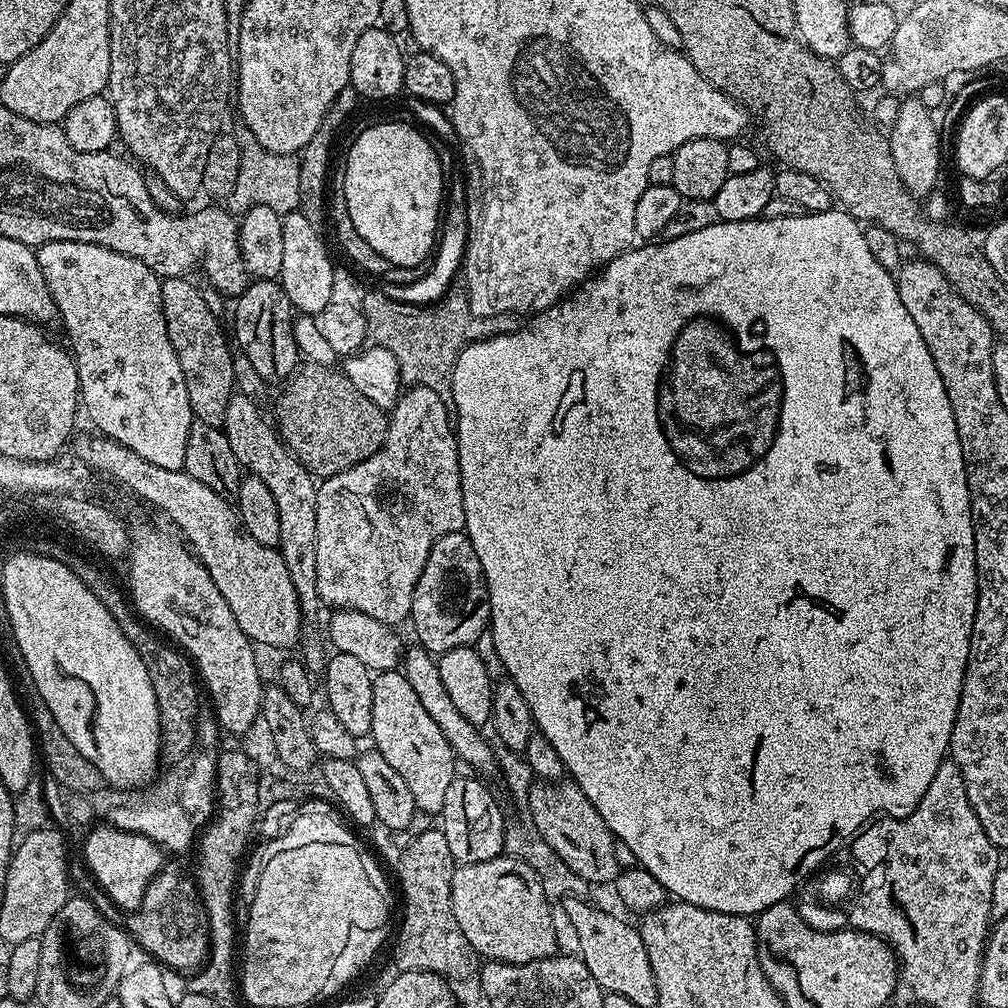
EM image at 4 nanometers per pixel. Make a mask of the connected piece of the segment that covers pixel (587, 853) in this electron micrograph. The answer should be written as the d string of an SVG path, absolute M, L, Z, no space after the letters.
M536 782L526 797L530 823L536 827L538 834L570 866L578 878L584 880L585 885L608 884L611 885L616 875L621 872L618 858L614 858L614 842L610 826L594 810L590 798L582 794L582 790L575 782Z

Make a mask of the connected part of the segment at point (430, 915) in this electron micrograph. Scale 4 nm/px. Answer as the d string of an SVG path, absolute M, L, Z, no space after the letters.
M439 827L428 828L420 832L404 848L400 861L396 864L396 876L400 879L398 892L404 895L404 921L400 924L400 937L396 940L397 973L419 970L433 972L443 976L449 982L468 980L477 975L482 963L482 957L466 942L466 934L462 934L462 926L452 913L452 879L457 870L457 862L450 854L450 846L446 842L446 834Z

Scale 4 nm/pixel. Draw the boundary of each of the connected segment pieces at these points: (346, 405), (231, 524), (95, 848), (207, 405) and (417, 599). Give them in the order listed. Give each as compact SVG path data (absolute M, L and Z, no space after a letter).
M304 362L297 367L285 384L288 385L281 390L280 397L277 400L275 397L274 400L274 424L288 451L312 473L313 477L327 478L334 474L342 474L342 470L350 470L350 466L366 462L366 458L370 458L382 446L388 433L386 412L366 398L337 367L327 368Z
M91 435L75 437L74 448L76 444L77 458L86 467L93 468L94 471L101 472L102 475L109 476L112 480L117 480L124 488L129 488L138 499L161 508L176 523L177 530L175 531L187 541L196 558L203 562L210 578L214 578L214 586L218 586L222 598L226 598L226 606L230 606L231 612L234 613L234 622L242 626L242 630L248 635L253 645L266 643L285 650L291 649L291 644L293 643L293 647L301 639L300 604L296 601L294 582L290 582L290 573L286 571L286 562L282 562L279 547L271 548L262 546L262 542L254 542L251 534L244 531L238 523L238 513L235 507L225 497L214 494L210 486L202 486L202 482L198 482L198 478L194 478L189 472L162 470L162 466L154 466L154 462L146 462L146 458L134 454L134 450L122 446L109 436Z
M96 826L84 836L84 860L92 871L100 888L120 908L131 909L143 900L147 892L148 881L158 875L166 864L165 853L161 845L149 837L133 832L123 832L111 826Z
M165 276L160 282L162 310L166 318L166 334L170 334L170 346L178 354L178 366L186 378L186 394L190 398L192 415L215 428L221 427L226 418L226 406L234 394L233 349L228 349L221 317L206 306L199 287L184 276Z
M455 532L438 538L438 542L434 542L430 550L430 558L426 558L426 566L422 566L422 574L414 590L410 625L412 624L417 638L420 639L417 640L419 647L425 648L430 653L439 654L475 645L477 638L489 627L491 615L482 562L478 562L478 554L474 554L474 546L468 533Z

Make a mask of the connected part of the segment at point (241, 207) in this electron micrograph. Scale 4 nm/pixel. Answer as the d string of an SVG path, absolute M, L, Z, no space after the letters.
M243 133L243 137L238 139L236 144L240 147L238 159L241 162L241 170L238 171L237 185L226 200L227 207L233 213L243 214L249 208L254 206L270 206L270 210L281 214L286 212L294 212L300 206L300 161L295 155L283 156L282 154L274 154L270 150L266 150L262 145L249 133Z

